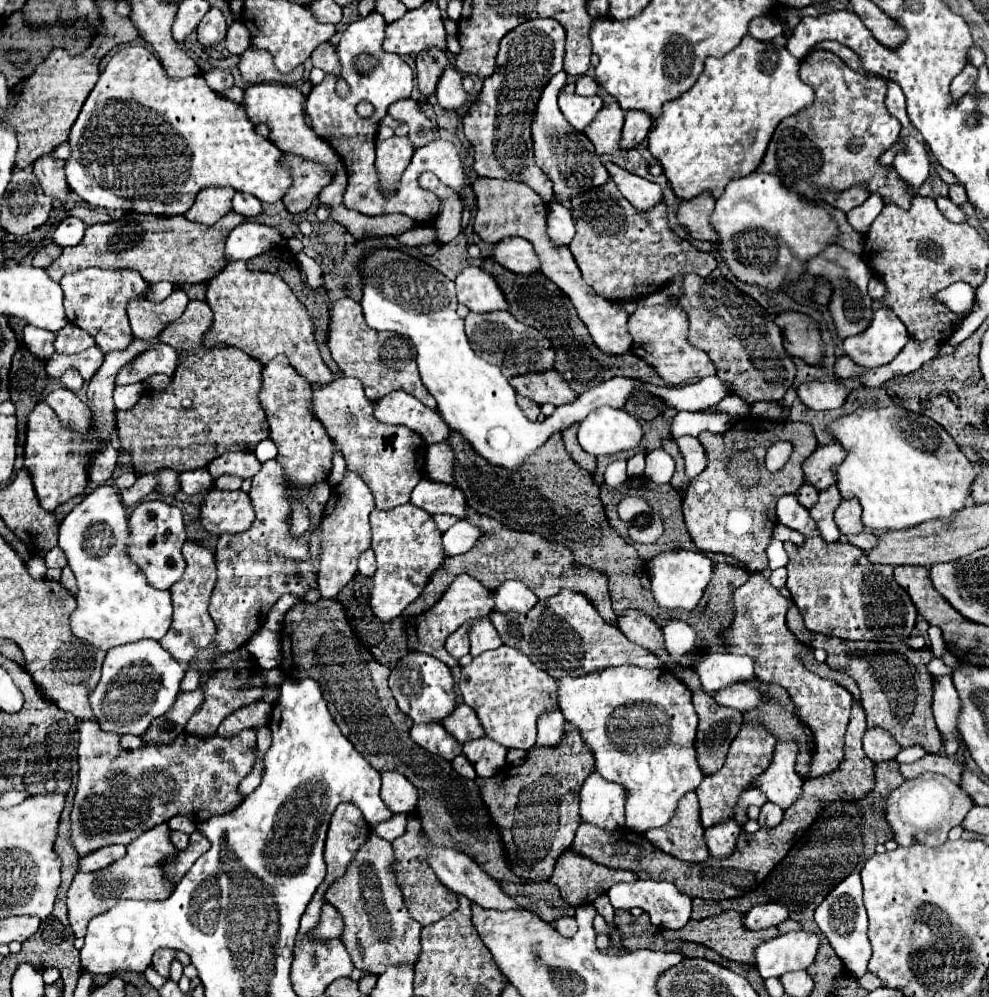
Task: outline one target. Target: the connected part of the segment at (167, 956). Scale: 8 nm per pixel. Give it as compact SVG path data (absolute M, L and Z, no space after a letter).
M159 949L159 951L155 951L155 955L153 955L153 969L159 973L159 975L163 975L165 979L169 979L169 965L171 965L171 961L175 959L175 949Z

